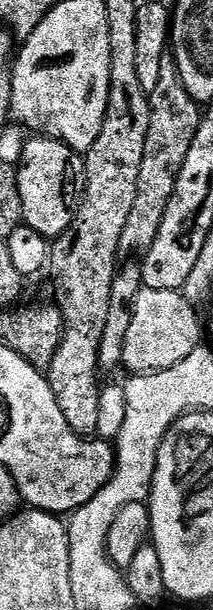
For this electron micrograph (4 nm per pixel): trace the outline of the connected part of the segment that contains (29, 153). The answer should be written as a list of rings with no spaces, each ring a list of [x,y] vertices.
[[[32,136],[24,146],[24,155],[18,161],[18,192],[22,200],[22,212],[26,225],[47,240],[58,240],[67,230],[71,230],[74,221],[74,202],[72,197],[78,194],[78,166],[72,163],[74,151],[65,142],[47,136]]]

